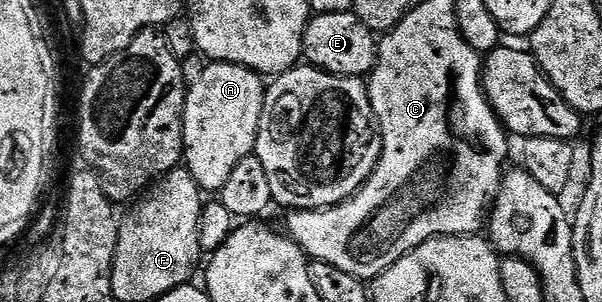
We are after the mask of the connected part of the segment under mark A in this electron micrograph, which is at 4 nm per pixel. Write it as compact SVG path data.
M222 62L208 63L201 79L188 87L183 107L182 163L204 193L222 193L237 162L254 153L264 95L265 80L260 73Z

